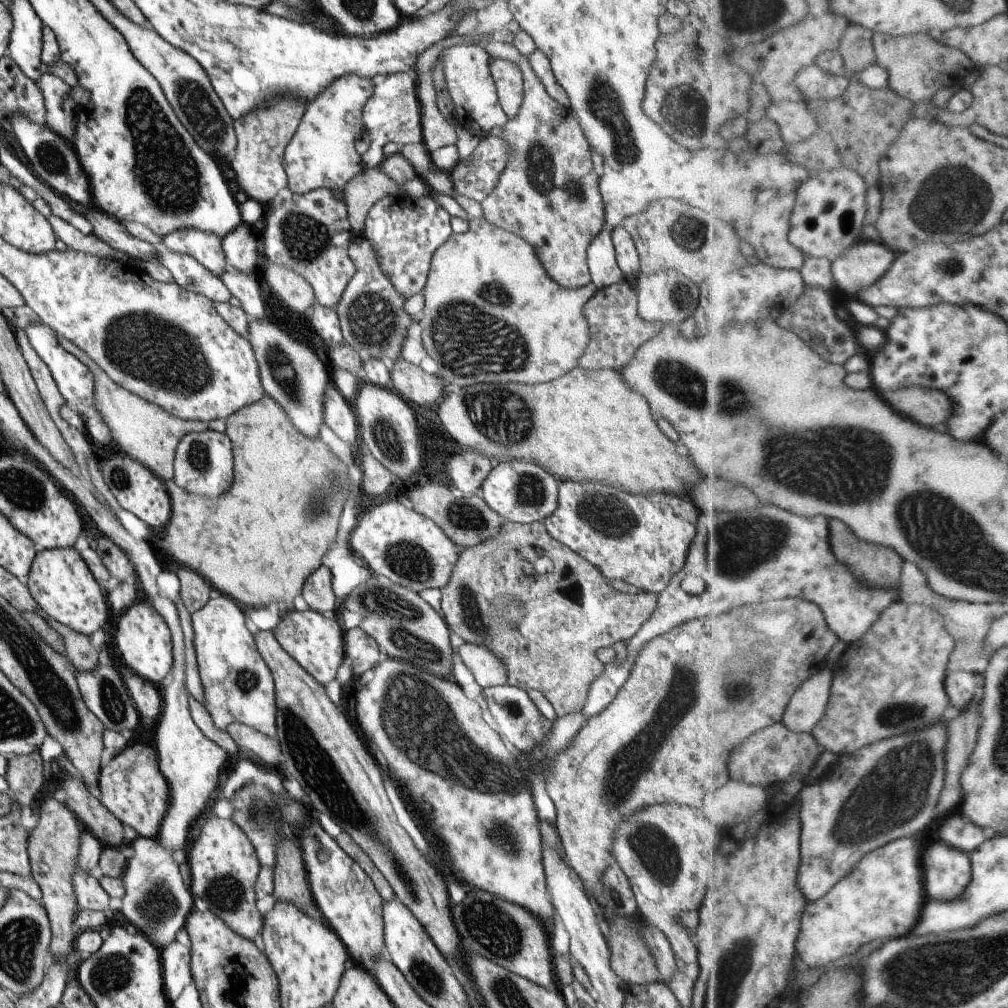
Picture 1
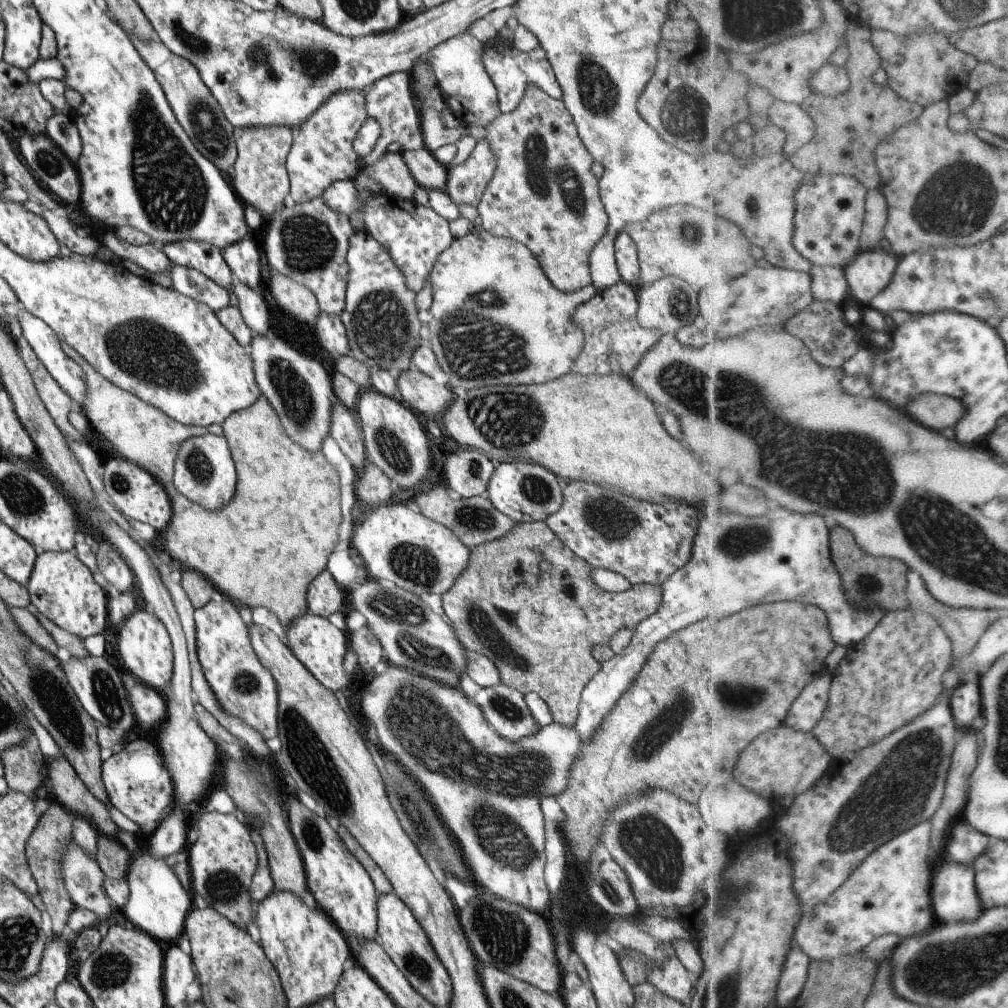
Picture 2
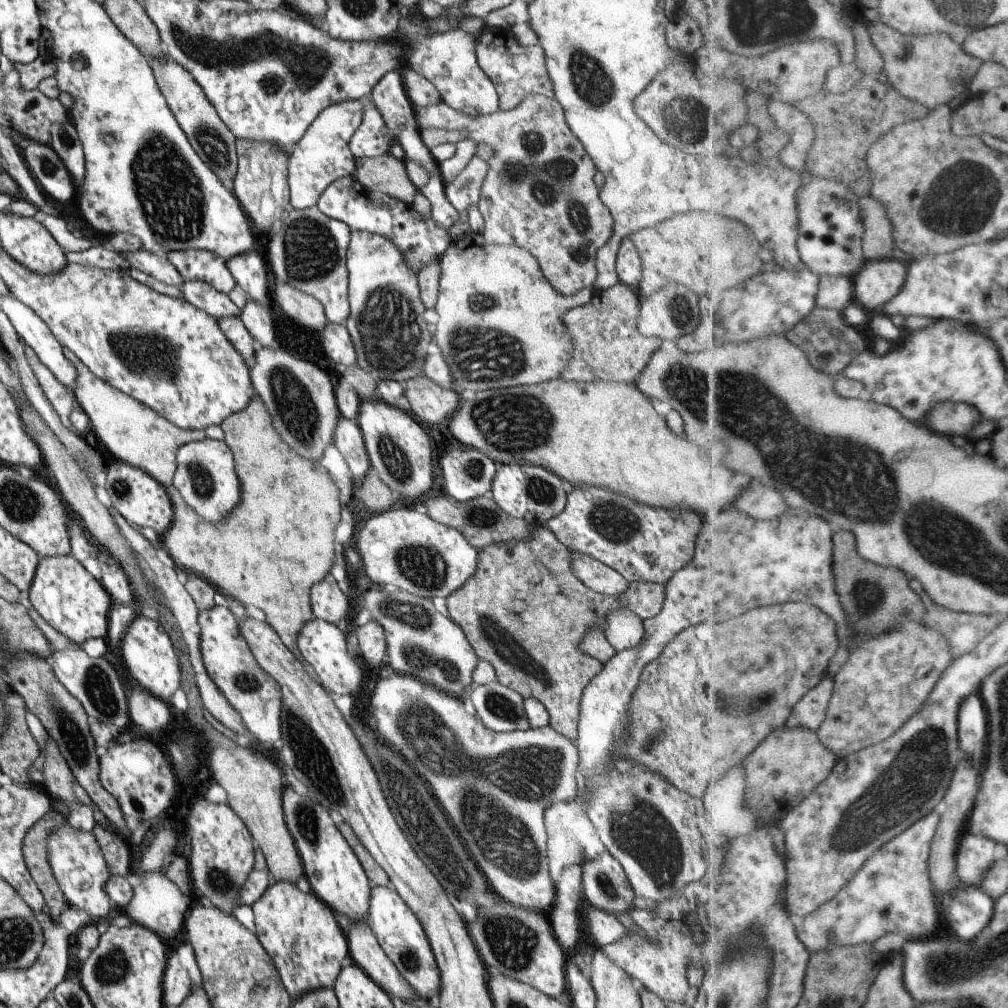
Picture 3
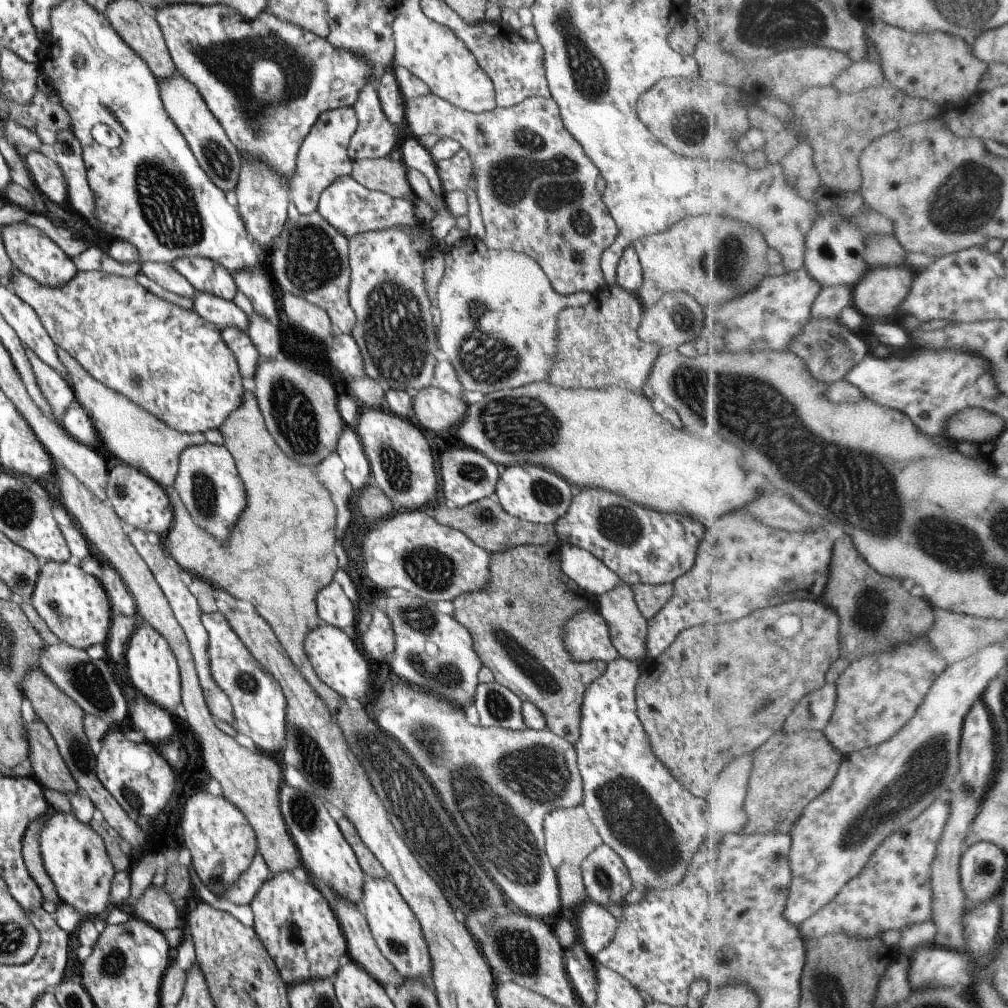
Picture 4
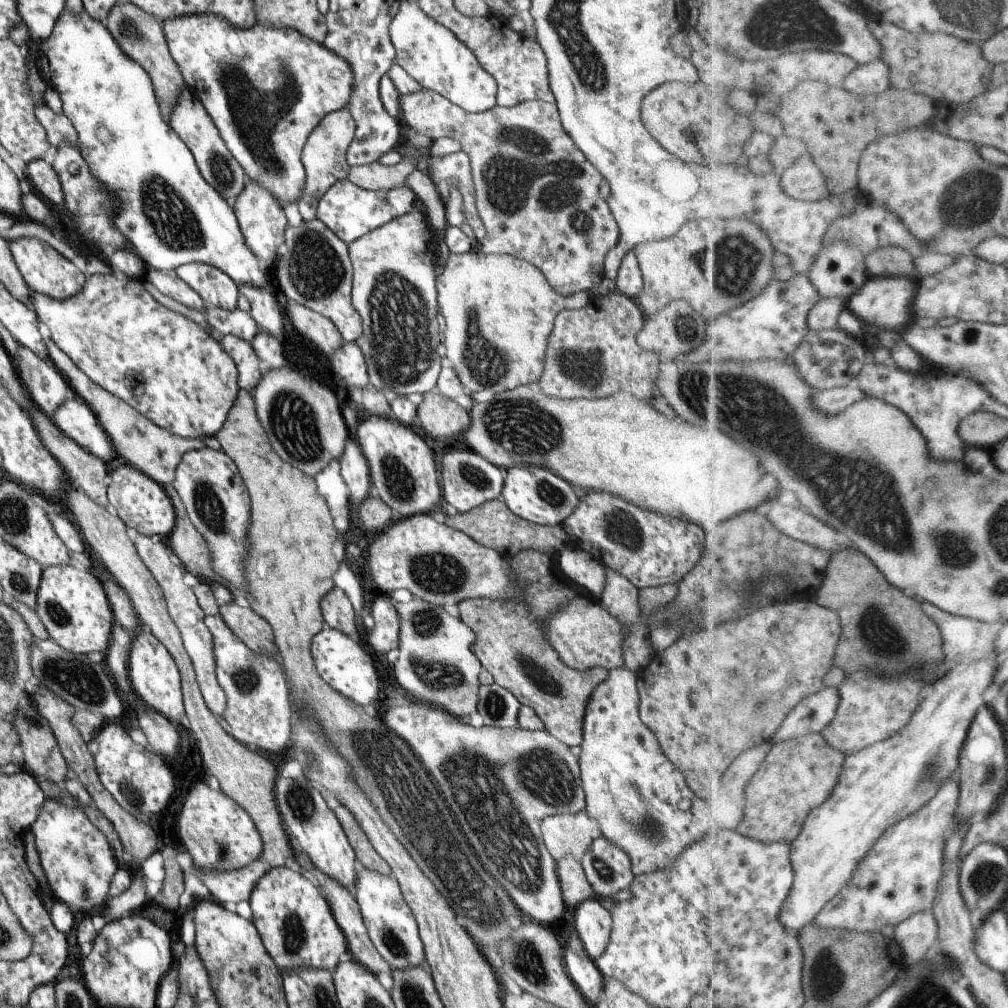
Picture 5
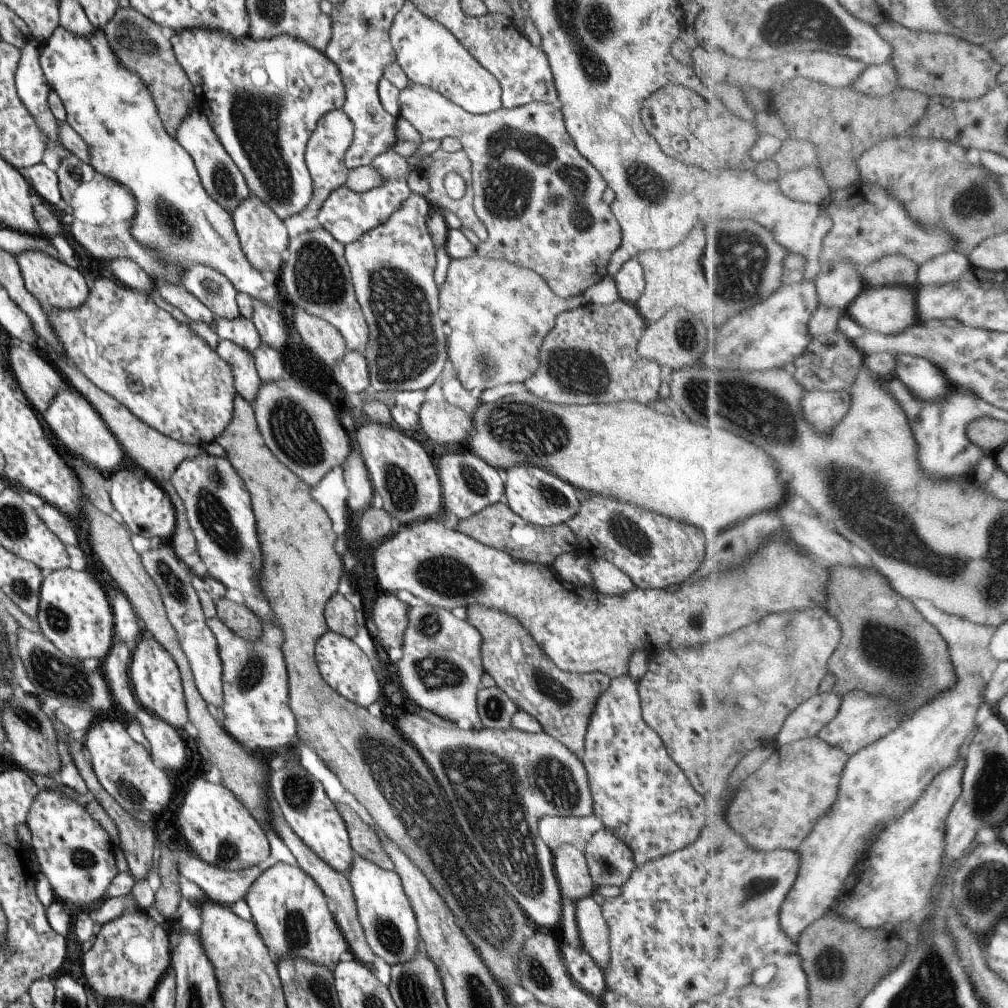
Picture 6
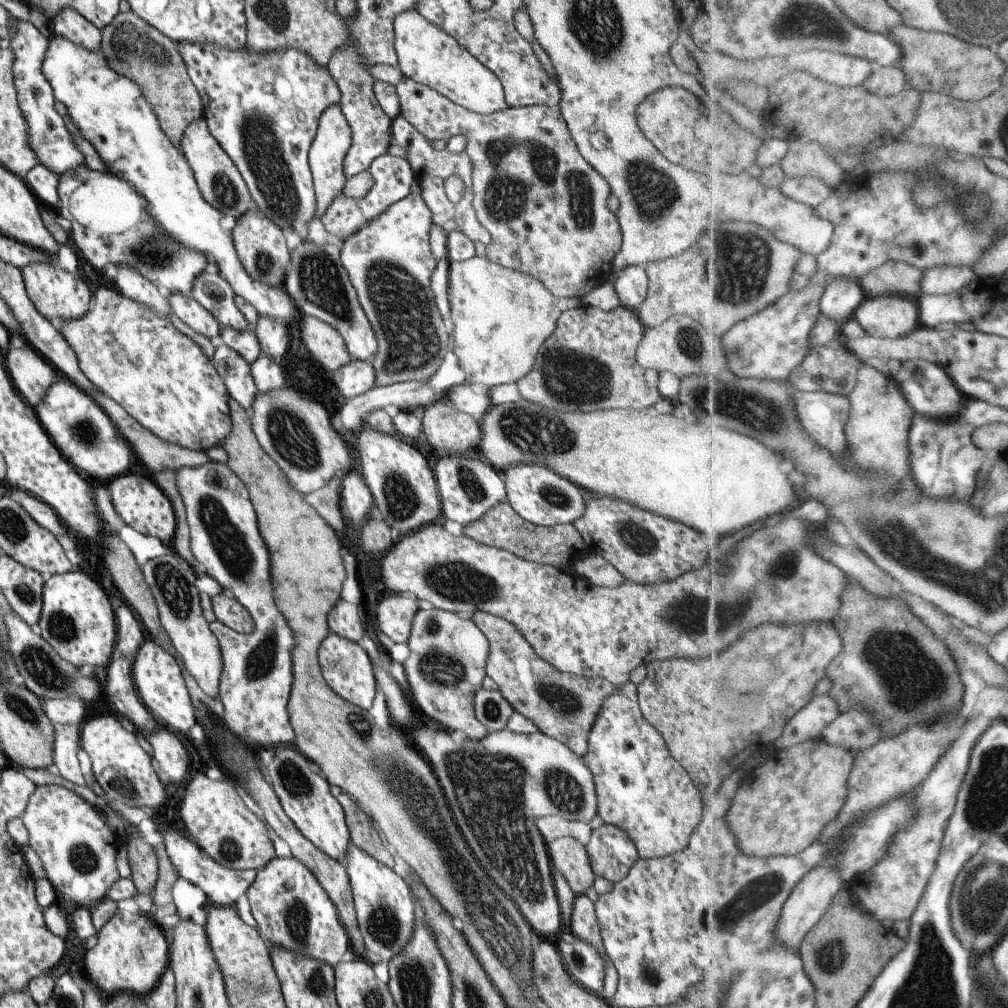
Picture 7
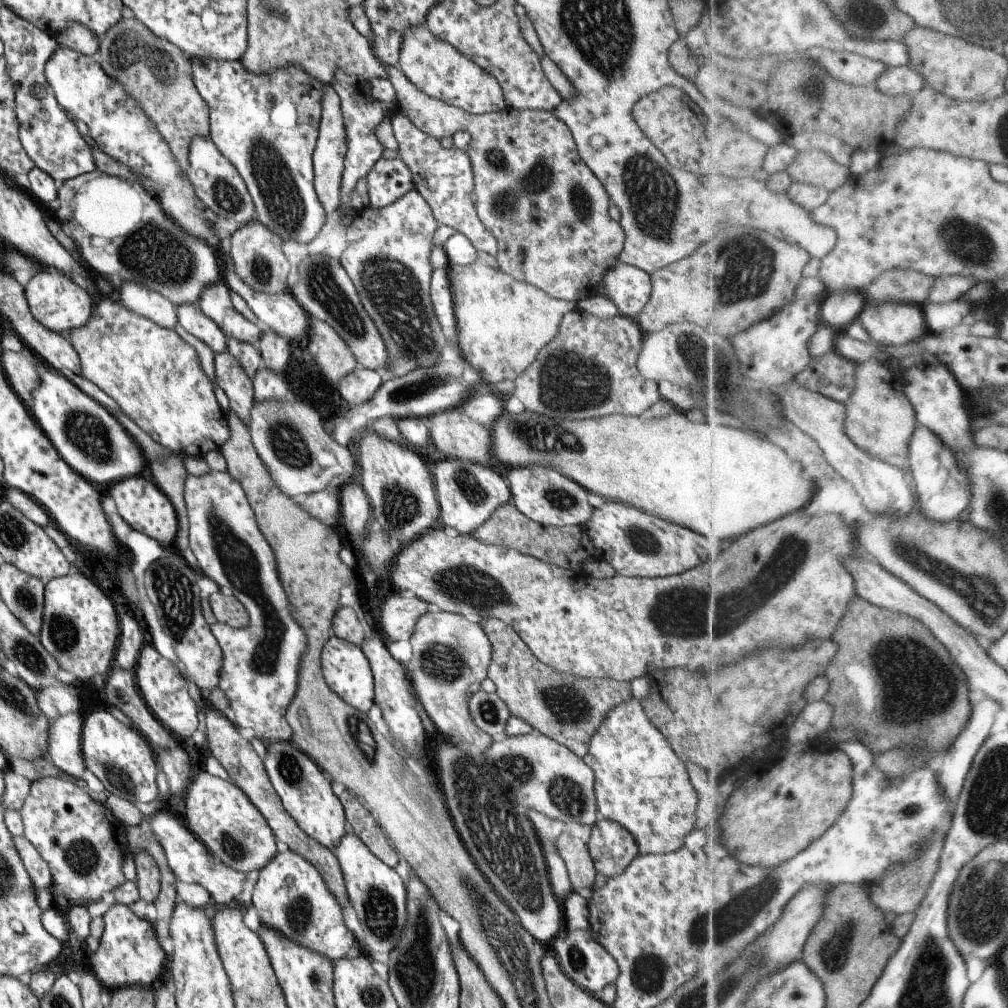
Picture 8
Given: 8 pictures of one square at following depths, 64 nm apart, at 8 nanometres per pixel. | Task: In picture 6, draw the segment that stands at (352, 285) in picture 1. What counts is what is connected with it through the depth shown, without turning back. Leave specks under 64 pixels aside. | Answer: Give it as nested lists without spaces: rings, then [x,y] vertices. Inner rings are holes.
[[[410,195],[383,223],[345,245],[345,259],[351,270],[356,300],[364,313],[369,339],[364,354],[369,366],[370,389],[380,391],[426,390],[443,369],[448,338],[442,332],[439,288],[435,283],[435,246],[427,229],[431,204],[422,195]]]

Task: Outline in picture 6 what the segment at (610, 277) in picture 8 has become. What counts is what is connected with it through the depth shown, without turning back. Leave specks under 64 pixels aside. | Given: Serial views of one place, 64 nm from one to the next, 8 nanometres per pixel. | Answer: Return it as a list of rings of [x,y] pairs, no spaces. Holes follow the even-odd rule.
[[[636,258],[628,259],[613,276],[617,286],[618,296],[626,302],[636,304],[645,289],[643,268]]]

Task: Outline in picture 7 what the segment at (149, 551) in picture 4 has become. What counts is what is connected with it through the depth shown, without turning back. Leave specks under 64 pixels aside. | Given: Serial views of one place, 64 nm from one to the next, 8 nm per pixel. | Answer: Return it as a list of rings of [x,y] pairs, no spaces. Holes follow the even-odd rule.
[[[169,546],[169,549],[171,550],[171,552],[168,552],[168,554],[162,554],[161,556],[148,559],[142,567],[143,575],[144,578],[146,579],[149,589],[152,589],[153,597],[155,598],[156,604],[158,605],[161,625],[165,628],[165,631],[169,634],[169,637],[173,642],[173,646],[177,650],[179,656],[182,657],[185,668],[188,670],[188,672],[190,672],[190,674],[192,674],[192,676],[194,676],[196,682],[198,683],[198,686],[200,686],[200,688],[202,689],[202,692],[204,692],[205,695],[208,695],[209,697],[216,699],[219,698],[219,684],[221,681],[221,674],[223,671],[221,646],[219,645],[219,640],[216,638],[216,635],[210,630],[209,622],[204,618],[201,602],[199,599],[199,593],[198,590],[196,589],[196,586],[194,585],[194,580],[196,580],[197,575],[193,567],[189,564],[189,562],[186,562],[186,560],[184,560],[178,553],[172,550],[171,546]]]

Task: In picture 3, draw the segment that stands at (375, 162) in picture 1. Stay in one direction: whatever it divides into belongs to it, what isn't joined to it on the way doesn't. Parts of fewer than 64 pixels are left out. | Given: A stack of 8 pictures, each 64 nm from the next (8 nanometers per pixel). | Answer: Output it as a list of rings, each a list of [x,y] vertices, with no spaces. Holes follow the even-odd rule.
[[[400,71],[387,72],[374,85],[374,88],[372,88],[371,93],[368,95],[368,98],[370,98],[371,102],[375,104],[375,107],[379,110],[381,117],[384,119],[385,125],[389,130],[389,134],[392,136],[391,140],[396,140],[396,142],[399,142],[397,152],[401,155],[403,160],[415,160],[416,162],[419,162],[422,166],[425,166],[431,172],[429,183],[426,184],[426,186],[420,192],[430,201],[431,215],[432,218],[435,220],[435,223],[439,224],[442,228],[444,228],[444,230],[447,230],[449,232],[449,228],[456,221],[459,220],[460,212],[458,212],[456,208],[452,206],[452,203],[448,200],[448,197],[445,193],[444,182],[440,174],[438,174],[438,172],[434,172],[433,165],[437,165],[436,167],[438,169],[438,164],[434,162],[434,158],[431,155],[429,148],[425,146],[425,144],[423,143],[423,138],[420,136],[419,126],[416,124],[417,120],[415,117],[414,104],[412,104],[411,100],[409,99],[409,96],[407,95],[407,90],[405,89],[405,84],[403,81],[403,74]]]

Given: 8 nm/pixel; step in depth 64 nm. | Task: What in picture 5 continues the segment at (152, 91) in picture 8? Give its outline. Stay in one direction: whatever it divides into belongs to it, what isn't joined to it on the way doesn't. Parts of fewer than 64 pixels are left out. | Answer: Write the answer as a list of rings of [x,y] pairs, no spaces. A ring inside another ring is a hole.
[[[130,1],[126,2],[126,4],[115,4],[104,23],[109,32],[112,33],[114,40],[118,41],[118,44],[122,47],[125,55],[141,64],[145,72],[149,74],[161,113],[164,120],[169,124],[172,107],[179,97],[179,92],[186,84],[179,66],[174,62],[170,54],[160,20]]]

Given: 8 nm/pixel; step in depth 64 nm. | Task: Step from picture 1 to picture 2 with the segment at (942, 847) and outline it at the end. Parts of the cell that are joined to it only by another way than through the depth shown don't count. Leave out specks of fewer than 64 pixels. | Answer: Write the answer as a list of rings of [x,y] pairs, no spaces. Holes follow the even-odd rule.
[[[944,858],[944,862],[933,868],[933,887],[932,893],[935,899],[936,912],[946,918],[946,920],[958,920],[962,922],[974,922],[982,916],[982,912],[986,914],[988,910],[984,910],[978,890],[976,890],[976,870],[968,864],[958,864],[958,862],[950,861],[950,858]]]

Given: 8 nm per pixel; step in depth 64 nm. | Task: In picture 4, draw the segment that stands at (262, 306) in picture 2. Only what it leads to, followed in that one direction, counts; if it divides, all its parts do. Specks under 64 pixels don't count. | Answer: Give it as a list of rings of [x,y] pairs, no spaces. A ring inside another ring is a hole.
[[[253,312],[248,318],[248,336],[262,358],[279,356],[281,344],[277,324],[270,322],[260,313]]]

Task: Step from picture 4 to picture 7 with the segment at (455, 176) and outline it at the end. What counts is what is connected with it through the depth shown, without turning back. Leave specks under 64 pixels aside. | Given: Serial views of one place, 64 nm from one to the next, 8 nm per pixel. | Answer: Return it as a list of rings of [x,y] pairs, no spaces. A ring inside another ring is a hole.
[[[401,114],[392,119],[391,142],[408,150],[408,156],[405,159],[410,163],[414,178],[421,184],[421,189],[423,190],[421,192],[422,198],[432,211],[434,219],[454,221],[458,225],[458,229],[464,234],[467,234],[473,241],[482,242],[486,246],[491,241],[491,236],[488,230],[480,224],[473,207],[473,168],[468,153],[451,153],[448,150],[437,151],[432,148],[432,141],[428,141]],[[452,174],[458,174],[464,180],[464,186],[466,186],[464,198],[458,202],[450,202],[446,192],[444,192],[444,188],[442,188],[444,180],[448,176],[452,176]]]

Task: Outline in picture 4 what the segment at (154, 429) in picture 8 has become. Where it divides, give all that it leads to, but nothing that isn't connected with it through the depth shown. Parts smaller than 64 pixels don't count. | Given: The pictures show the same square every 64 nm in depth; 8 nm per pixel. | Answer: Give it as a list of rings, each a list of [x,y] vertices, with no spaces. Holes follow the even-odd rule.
[[[14,267],[9,274],[9,283],[5,284],[14,294],[21,298],[26,304],[29,304],[38,315],[44,328],[48,331],[50,338],[57,344],[58,348],[69,352],[96,380],[108,385],[117,393],[123,394],[127,399],[132,400],[142,409],[157,416],[163,423],[166,423],[171,429],[181,433],[206,432],[210,429],[219,429],[220,425],[228,418],[228,415],[238,410],[243,404],[243,396],[246,392],[244,388],[243,376],[241,375],[239,364],[236,357],[228,345],[221,337],[221,332],[215,324],[202,318],[195,310],[182,308],[168,300],[154,295],[138,283],[135,277],[120,276],[114,273],[104,271],[82,271],[77,270],[75,277],[72,277],[67,285],[53,287],[50,285],[38,284],[32,277],[24,274],[21,270]]]

